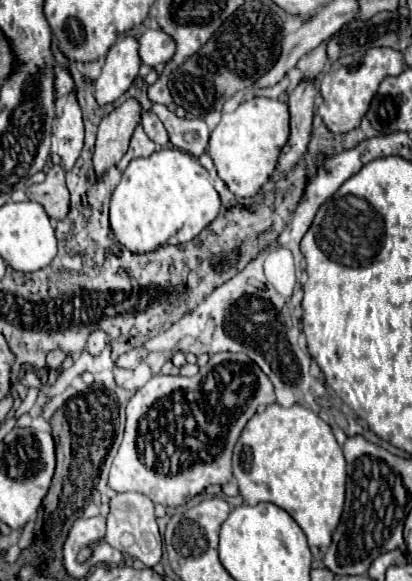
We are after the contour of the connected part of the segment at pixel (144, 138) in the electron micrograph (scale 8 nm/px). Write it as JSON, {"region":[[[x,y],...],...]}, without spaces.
{"region":[[[136,127],[134,135],[132,135],[132,139],[130,139],[130,149],[128,149],[126,155],[116,163],[116,167],[118,167],[118,171],[124,171],[126,165],[128,165],[132,159],[136,159],[136,157],[148,157],[148,155],[152,155],[154,151],[156,151],[154,141],[148,139],[148,135],[144,133],[142,127]]]}

